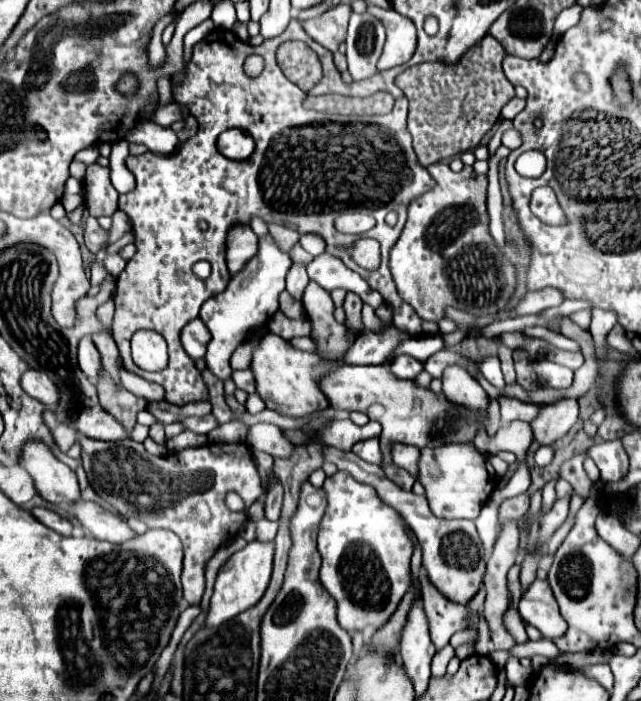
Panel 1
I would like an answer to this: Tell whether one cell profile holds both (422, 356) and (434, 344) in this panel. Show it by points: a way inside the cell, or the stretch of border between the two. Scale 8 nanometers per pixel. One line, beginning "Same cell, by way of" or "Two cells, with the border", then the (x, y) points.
Same cell, by way of (427, 350)

